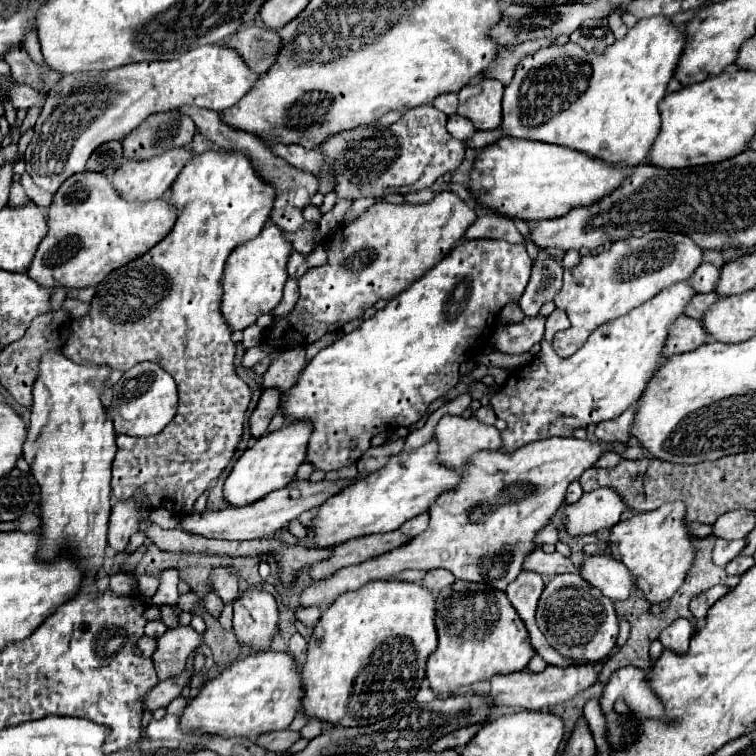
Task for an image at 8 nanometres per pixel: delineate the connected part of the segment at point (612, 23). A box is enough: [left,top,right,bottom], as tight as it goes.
[608,12,628,38]

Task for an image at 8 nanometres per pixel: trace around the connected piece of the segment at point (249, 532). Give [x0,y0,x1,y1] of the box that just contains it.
[180,480,352,540]

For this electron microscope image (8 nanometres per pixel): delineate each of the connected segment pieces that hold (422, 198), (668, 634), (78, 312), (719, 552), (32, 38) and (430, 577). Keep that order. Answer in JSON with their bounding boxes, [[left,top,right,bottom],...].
[[404,188,434,202],[660,618,694,654],[60,298,90,318],[714,538,746,566],[24,30,44,62],[422,568,456,594]]

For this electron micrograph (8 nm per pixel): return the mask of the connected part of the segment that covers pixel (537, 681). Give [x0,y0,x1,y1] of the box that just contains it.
[490,666,598,708]

